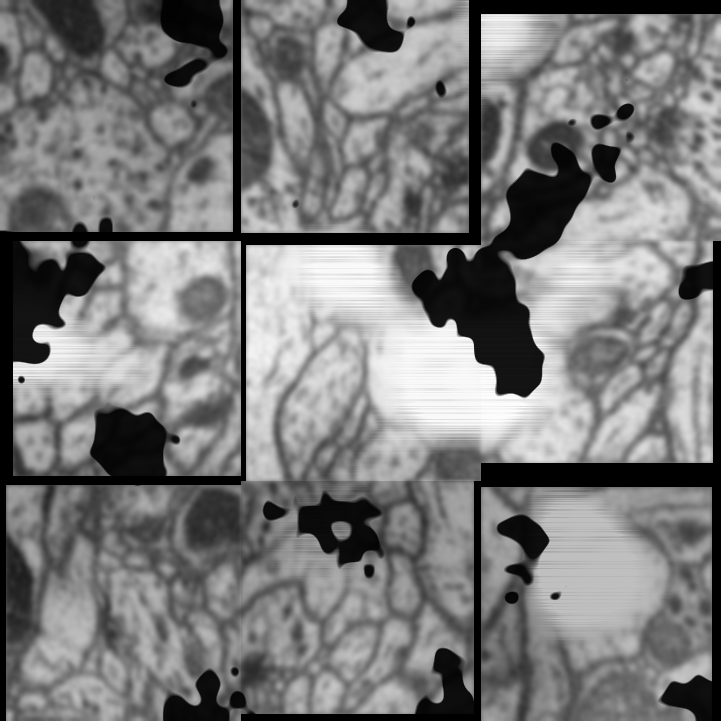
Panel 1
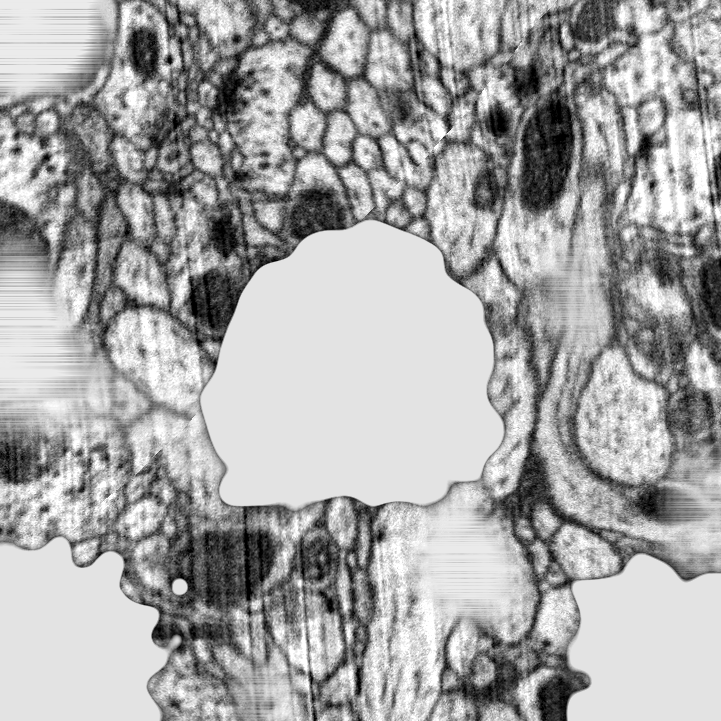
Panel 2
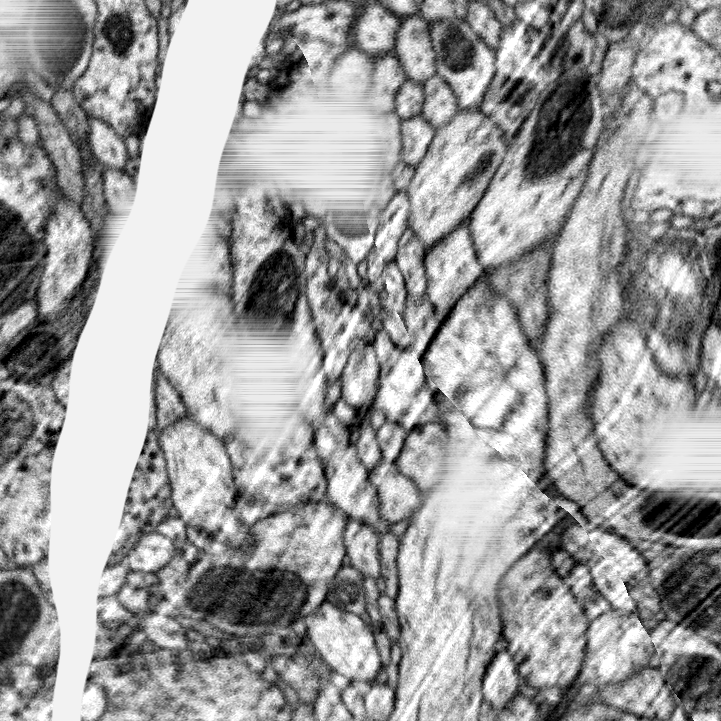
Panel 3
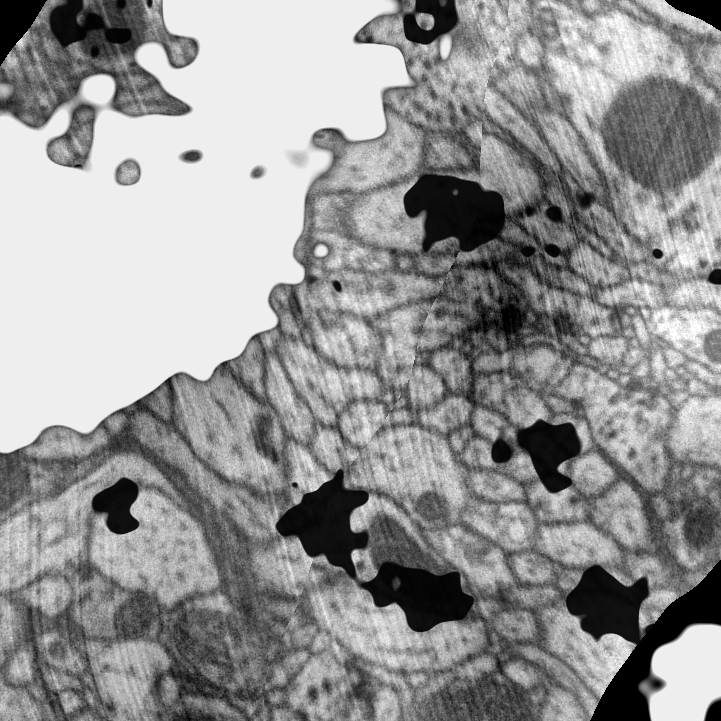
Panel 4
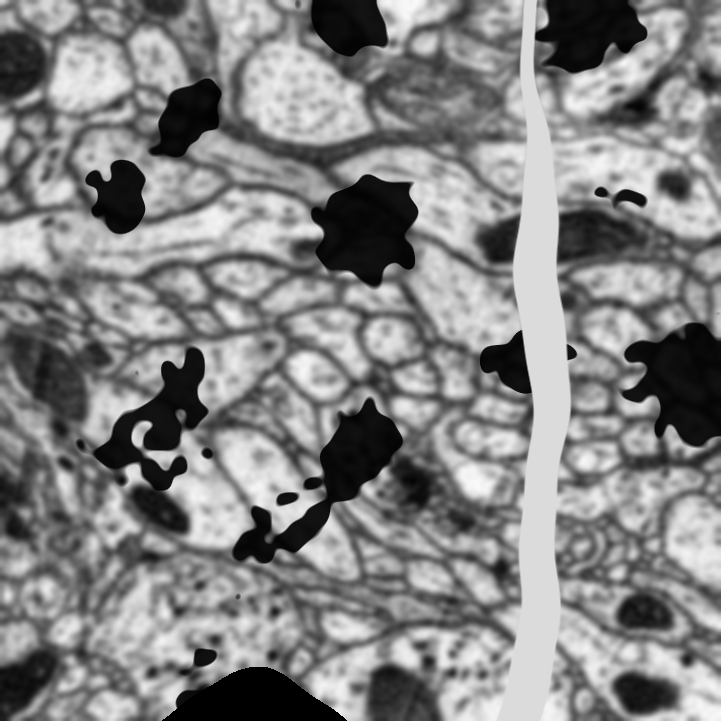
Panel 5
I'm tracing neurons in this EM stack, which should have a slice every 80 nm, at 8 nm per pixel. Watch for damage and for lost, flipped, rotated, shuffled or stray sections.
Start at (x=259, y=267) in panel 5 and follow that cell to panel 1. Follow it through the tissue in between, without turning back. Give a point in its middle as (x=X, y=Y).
(x=403, y=533)

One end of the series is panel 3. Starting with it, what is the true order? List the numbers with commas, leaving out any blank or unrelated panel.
3, 2, 1, 4, 5

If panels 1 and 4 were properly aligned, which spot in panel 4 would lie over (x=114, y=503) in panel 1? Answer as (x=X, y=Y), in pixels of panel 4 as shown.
(x=261, y=647)

